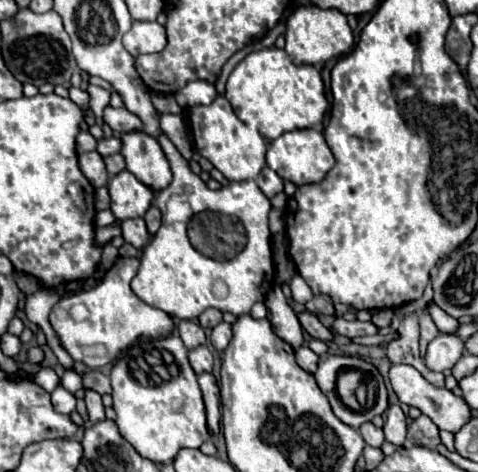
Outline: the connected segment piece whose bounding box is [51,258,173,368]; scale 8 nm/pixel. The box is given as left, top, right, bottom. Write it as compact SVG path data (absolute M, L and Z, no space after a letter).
M119 258L97 288L59 300L53 306L51 326L61 346L75 362L83 362L89 368L101 368L109 362L115 362L119 354L127 350L139 336L165 338L173 332L171 316L159 308L145 304L131 290L131 280L137 272L139 258Z

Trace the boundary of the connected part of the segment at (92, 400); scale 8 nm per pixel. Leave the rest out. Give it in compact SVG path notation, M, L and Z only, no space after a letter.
M85 390L85 402L87 402L87 422L83 424L85 430L89 430L91 426L95 426L97 422L105 420L105 408L103 408L103 402L101 402L101 396L93 390Z

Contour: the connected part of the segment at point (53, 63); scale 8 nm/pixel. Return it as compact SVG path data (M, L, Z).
M21 8L17 16L1 22L1 34L3 34L5 66L21 84L33 84L33 86L41 86L45 82L65 84L77 70L75 58L71 54L69 36L63 30L59 14L53 10L37 14L29 8Z

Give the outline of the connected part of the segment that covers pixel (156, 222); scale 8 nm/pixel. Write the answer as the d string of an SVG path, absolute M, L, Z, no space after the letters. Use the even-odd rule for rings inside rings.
M151 206L143 218L145 218L145 222L147 222L147 230L149 230L151 236L153 236L153 234L159 230L159 226L161 226L161 212L159 212L159 208L157 208L157 206Z

